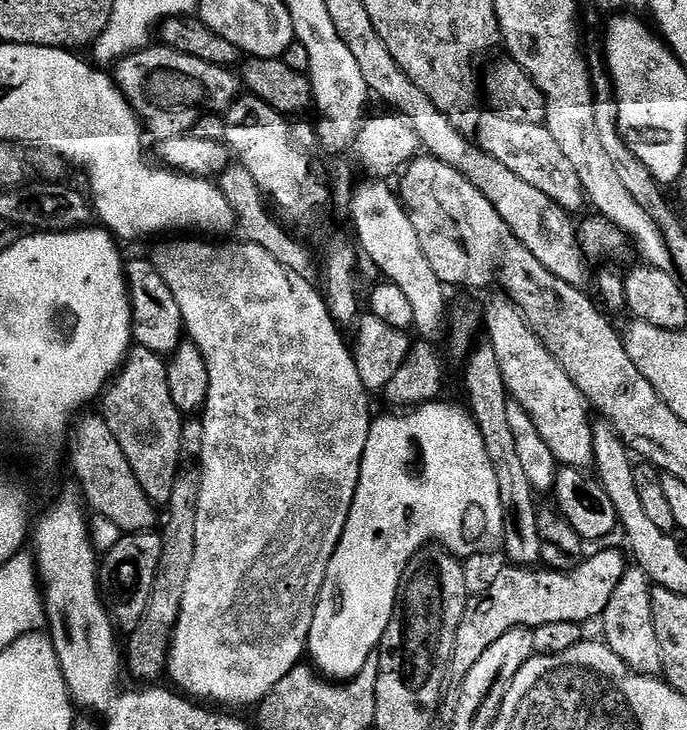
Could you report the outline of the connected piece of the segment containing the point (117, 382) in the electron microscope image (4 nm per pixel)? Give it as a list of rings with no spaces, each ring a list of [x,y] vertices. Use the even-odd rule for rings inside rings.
[[[136,346],[129,351],[127,361],[118,375],[109,383],[103,393],[104,409],[102,415],[110,430],[114,430],[114,438],[118,438],[118,446],[122,446],[122,454],[130,461],[130,470],[134,470],[134,478],[142,486],[144,493],[157,506],[167,505],[170,490],[174,490],[176,477],[182,471],[182,430],[185,417],[174,406],[174,398],[170,398],[170,382],[168,381],[168,365],[165,357]]]

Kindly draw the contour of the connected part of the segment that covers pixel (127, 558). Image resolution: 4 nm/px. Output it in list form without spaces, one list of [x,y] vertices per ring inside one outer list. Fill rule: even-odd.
[[[129,532],[121,535],[118,546],[107,549],[100,566],[100,590],[108,613],[121,633],[131,634],[142,622],[146,606],[150,602],[150,590],[154,590],[154,574],[158,570],[158,558],[162,558],[160,532]]]

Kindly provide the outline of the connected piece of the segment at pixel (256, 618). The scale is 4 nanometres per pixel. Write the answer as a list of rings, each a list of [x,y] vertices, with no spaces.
[[[168,238],[165,240],[168,241],[165,244],[158,245],[150,253],[151,262],[162,274],[162,278],[166,278],[166,286],[170,286],[170,294],[174,294],[174,298],[178,298],[178,310],[182,310],[185,333],[202,350],[202,356],[206,358],[206,370],[210,370],[208,400],[202,409],[205,434],[203,435],[202,452],[198,459],[200,477],[202,478],[202,495],[198,498],[198,526],[194,537],[194,563],[190,570],[190,582],[186,582],[186,595],[182,598],[182,610],[178,614],[176,629],[172,632],[172,649],[168,651],[166,676],[167,679],[173,680],[171,683],[183,695],[195,698],[200,702],[211,702],[216,706],[228,706],[224,704],[252,704],[252,706],[256,706],[259,705],[261,700],[268,697],[270,690],[274,690],[274,686],[278,686],[278,682],[282,682],[282,678],[286,678],[286,674],[290,674],[290,670],[294,670],[305,659],[308,635],[310,634],[310,626],[314,622],[316,604],[320,600],[322,582],[326,578],[326,570],[330,566],[330,558],[342,538],[342,530],[346,526],[348,515],[352,509],[352,503],[356,497],[356,491],[360,485],[360,467],[362,466],[364,451],[366,450],[366,438],[372,429],[374,411],[372,412],[372,404],[368,401],[370,393],[365,388],[362,378],[358,378],[358,366],[356,365],[353,349],[350,347],[349,341],[348,344],[344,341],[344,336],[340,333],[343,332],[341,325],[336,323],[332,316],[332,311],[328,309],[328,301],[324,299],[321,289],[317,285],[317,289],[315,288],[315,283],[312,280],[307,280],[298,274],[294,274],[294,270],[282,266],[282,262],[278,262],[278,258],[274,258],[274,254],[266,254],[266,250],[262,250],[262,246],[257,244],[249,244],[247,242],[239,242],[240,244],[207,244],[204,241],[207,239],[204,238]]]

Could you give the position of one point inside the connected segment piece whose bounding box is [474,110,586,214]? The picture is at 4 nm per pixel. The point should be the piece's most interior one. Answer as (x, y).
(527, 149)

